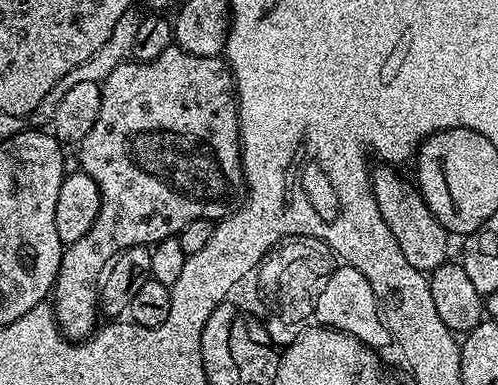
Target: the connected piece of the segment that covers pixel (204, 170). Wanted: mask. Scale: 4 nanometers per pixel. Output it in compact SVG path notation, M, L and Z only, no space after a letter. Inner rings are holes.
M173 45L169 49L165 49L165 53L161 53L161 57L151 59L147 63L128 61L117 65L113 69L113 73L109 74L109 77L102 82L101 86L100 112L97 113L95 124L89 129L88 135L78 144L77 150L79 150L78 166L86 175L93 177L93 181L97 181L103 204L97 213L97 221L93 221L89 233L85 233L85 237L81 237L81 241L73 241L64 246L61 265L53 288L55 322L59 325L59 332L72 341L86 341L95 334L97 324L100 322L98 319L101 319L101 304L99 302L101 280L120 251L130 247L154 245L163 239L178 236L179 231L185 229L185 225L189 225L189 221L226 219L228 215L234 215L239 210L245 198L243 149L239 142L239 105L235 102L235 79L231 75L231 69L227 65L226 58L218 55L197 57L193 53L182 51L179 46Z

